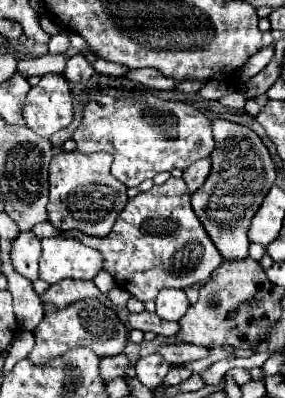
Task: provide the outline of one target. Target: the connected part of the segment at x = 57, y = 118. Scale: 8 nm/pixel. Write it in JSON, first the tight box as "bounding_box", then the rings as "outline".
{"bounding_box":[23,75,73,137],"outline":[[[43,75],[23,103],[25,125],[41,137],[51,137],[73,121],[73,93],[61,75]]]}

